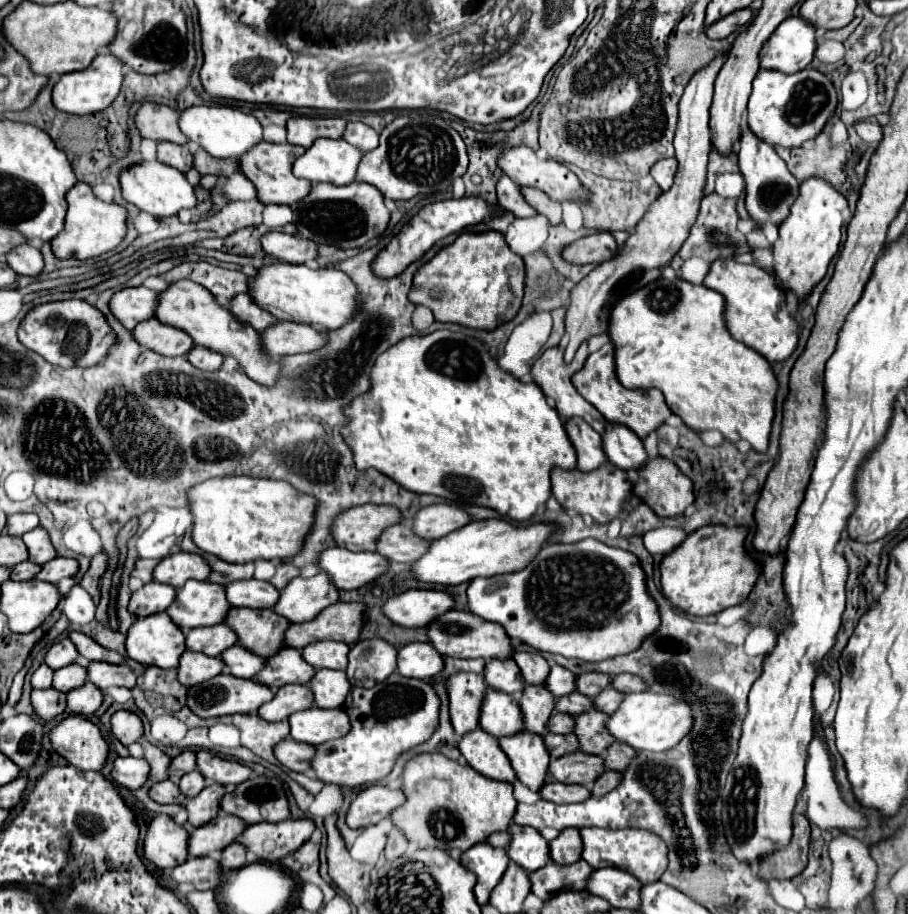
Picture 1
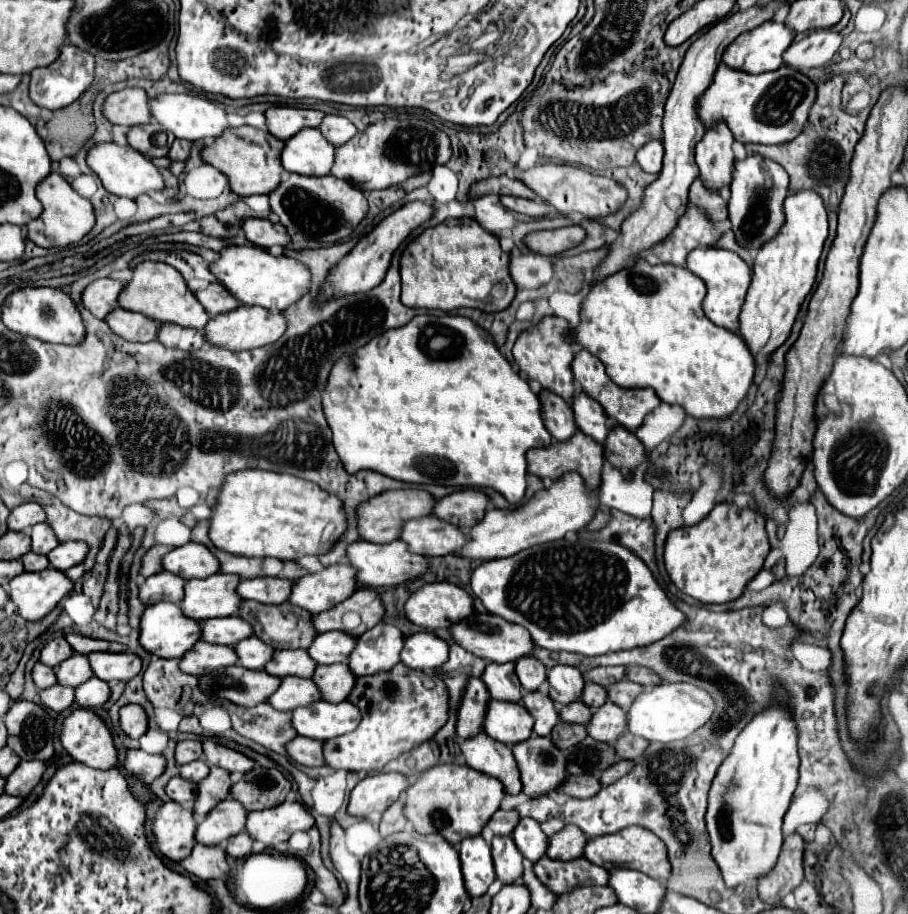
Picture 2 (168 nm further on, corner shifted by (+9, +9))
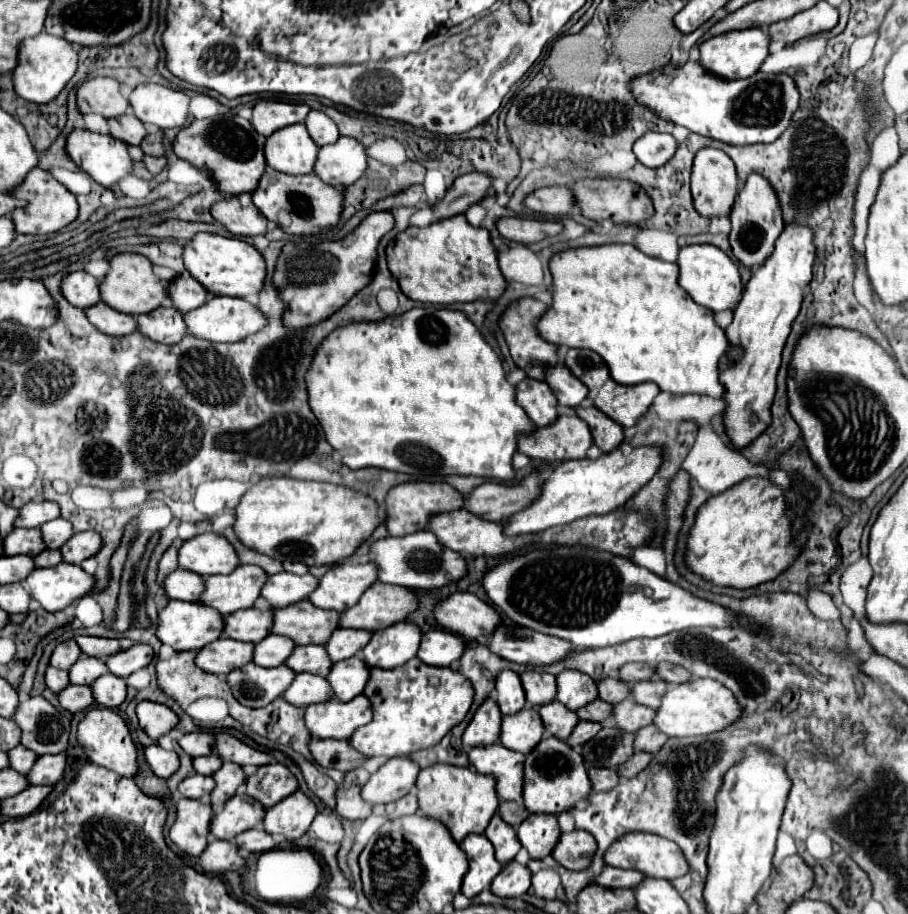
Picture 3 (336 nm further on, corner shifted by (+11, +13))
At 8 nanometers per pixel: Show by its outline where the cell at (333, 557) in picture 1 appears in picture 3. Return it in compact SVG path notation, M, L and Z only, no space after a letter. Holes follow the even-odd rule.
M417 531L405 537L383 537L371 543L369 553L373 555L373 563L377 565L379 573L377 579L381 583L401 585L409 589L433 589L443 587L447 583L459 581L467 575L465 561L459 553L449 551L437 543L437 537L431 531Z

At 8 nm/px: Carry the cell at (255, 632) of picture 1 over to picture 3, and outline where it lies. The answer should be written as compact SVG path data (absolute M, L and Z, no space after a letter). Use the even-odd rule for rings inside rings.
M299 601L273 611L271 633L289 637L295 645L325 645L329 635L339 627L339 613L315 607L309 601Z

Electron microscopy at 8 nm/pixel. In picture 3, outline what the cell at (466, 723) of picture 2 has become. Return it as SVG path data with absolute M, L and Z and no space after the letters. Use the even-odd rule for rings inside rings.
M487 697L475 711L473 719L469 721L463 733L463 745L465 749L471 749L475 745L495 743L499 731L501 731L501 711L497 703L491 697Z

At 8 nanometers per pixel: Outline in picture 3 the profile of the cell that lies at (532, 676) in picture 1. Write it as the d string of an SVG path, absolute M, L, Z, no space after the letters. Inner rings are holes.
M525 671L519 675L527 701L531 701L533 705L545 705L549 701L555 699L557 693L557 685L555 685L555 677L549 673L539 673L539 671Z

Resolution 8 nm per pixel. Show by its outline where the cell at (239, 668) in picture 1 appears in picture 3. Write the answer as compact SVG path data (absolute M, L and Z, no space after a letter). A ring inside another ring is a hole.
M267 635L253 647L253 663L261 667L277 667L291 655L293 647L295 643L289 637Z

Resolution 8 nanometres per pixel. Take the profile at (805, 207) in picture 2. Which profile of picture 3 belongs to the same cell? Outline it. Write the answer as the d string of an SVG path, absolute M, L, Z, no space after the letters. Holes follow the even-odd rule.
M789 221L785 231L775 241L773 253L753 269L743 297L735 309L731 325L725 329L733 345L743 347L741 359L721 369L721 383L725 387L725 429L735 447L749 445L769 427L769 407L775 395L775 377L781 365L781 351L791 333L791 323L799 315L803 291L811 281L815 261L813 231L807 225Z

